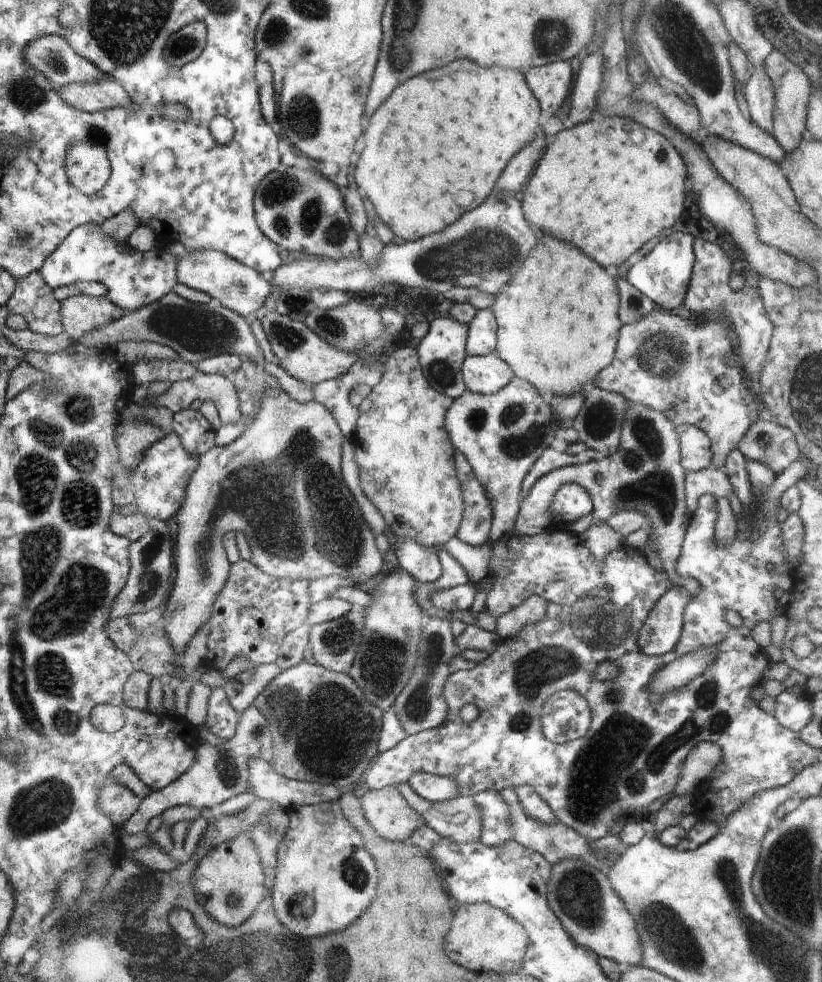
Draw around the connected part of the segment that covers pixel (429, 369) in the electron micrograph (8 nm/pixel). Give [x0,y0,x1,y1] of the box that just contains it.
[415,315,468,398]

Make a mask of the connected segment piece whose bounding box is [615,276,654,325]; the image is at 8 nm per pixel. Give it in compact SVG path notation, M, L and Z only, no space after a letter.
M616 277L619 292L619 317L623 325L629 325L648 314L653 308L653 302L636 290L626 279Z

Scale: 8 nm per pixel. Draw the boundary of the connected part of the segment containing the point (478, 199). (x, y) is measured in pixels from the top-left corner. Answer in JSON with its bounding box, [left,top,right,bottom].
[352,60,544,241]

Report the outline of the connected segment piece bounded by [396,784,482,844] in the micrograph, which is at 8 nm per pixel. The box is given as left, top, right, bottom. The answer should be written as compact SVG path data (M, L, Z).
M409 784L397 785L396 788L421 816L422 822L442 838L451 838L458 844L479 840L482 830L481 812L471 797L458 795L446 802L433 803L418 796Z

